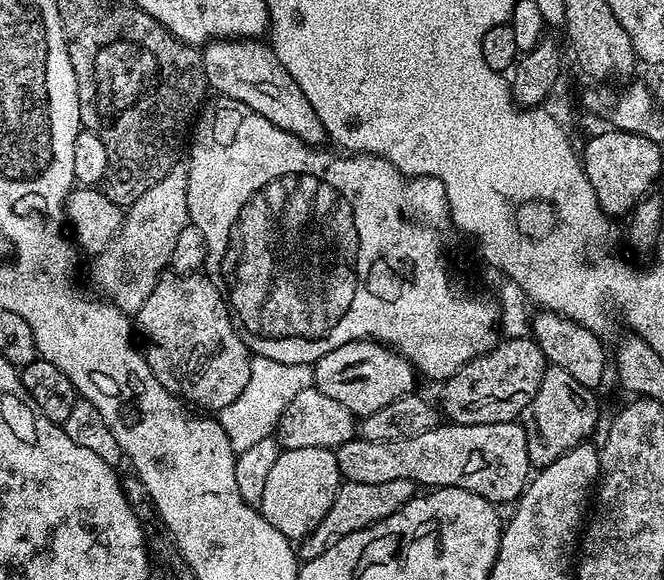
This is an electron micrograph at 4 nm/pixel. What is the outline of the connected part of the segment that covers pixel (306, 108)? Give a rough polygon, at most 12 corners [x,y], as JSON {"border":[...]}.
{"border":[[256,38],[203,45],[208,87],[294,134],[328,140],[302,86]]}

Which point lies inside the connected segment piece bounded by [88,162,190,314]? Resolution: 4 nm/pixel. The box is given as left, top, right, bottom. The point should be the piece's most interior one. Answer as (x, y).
(133, 262)

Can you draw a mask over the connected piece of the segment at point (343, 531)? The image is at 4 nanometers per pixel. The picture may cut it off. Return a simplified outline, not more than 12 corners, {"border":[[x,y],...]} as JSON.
{"border":[[406,478],[344,482],[326,518],[298,544],[301,561],[417,495]]}

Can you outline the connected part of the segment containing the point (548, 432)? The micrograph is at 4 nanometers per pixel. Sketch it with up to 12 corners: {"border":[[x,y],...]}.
{"border":[[549,366],[522,417],[533,469],[593,435],[593,389]]}

